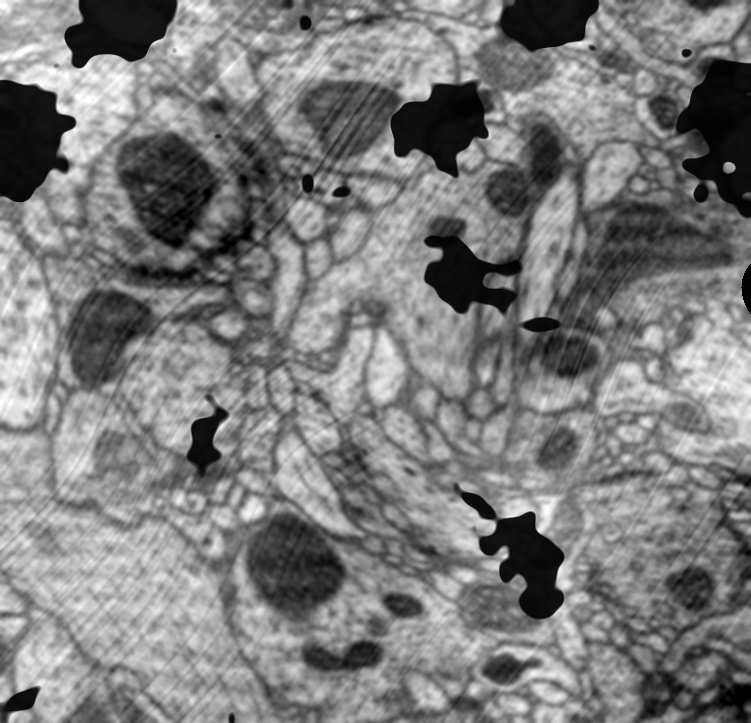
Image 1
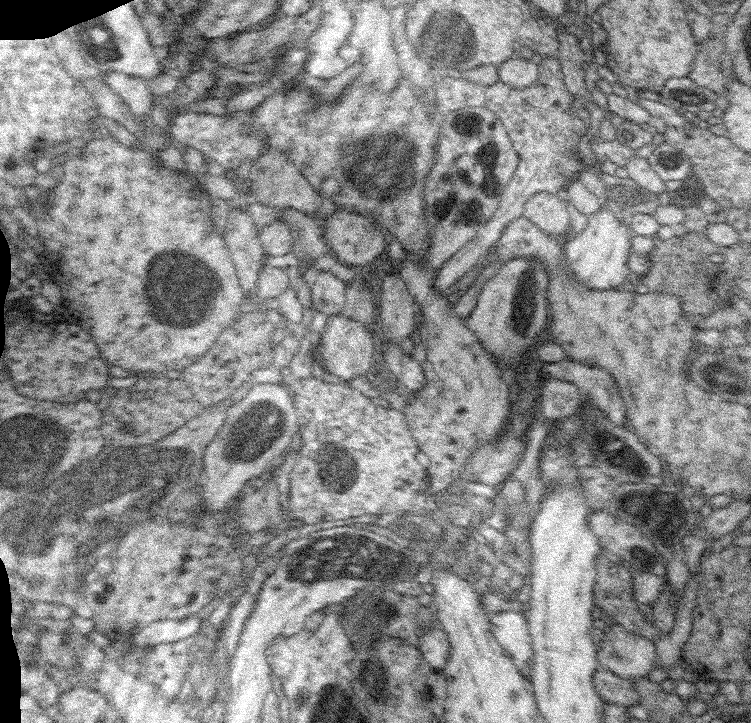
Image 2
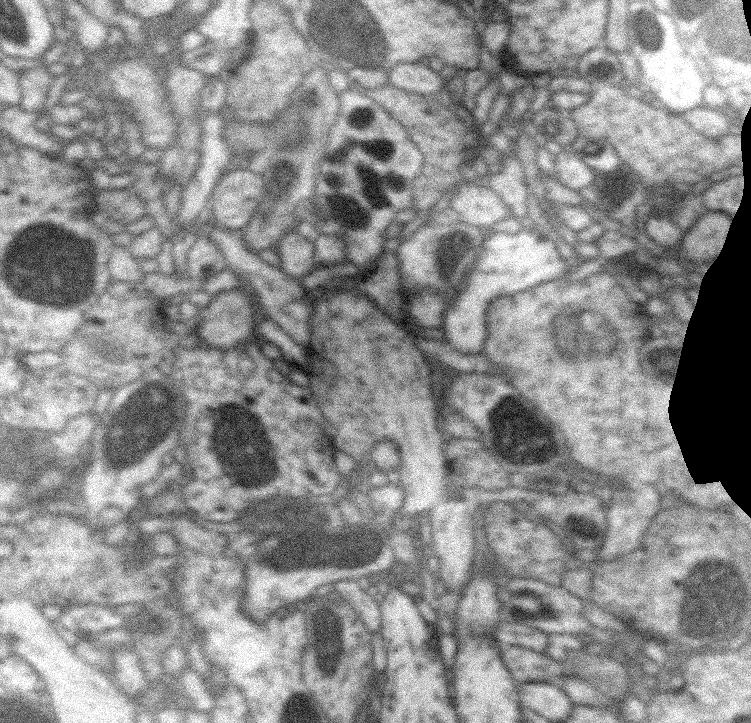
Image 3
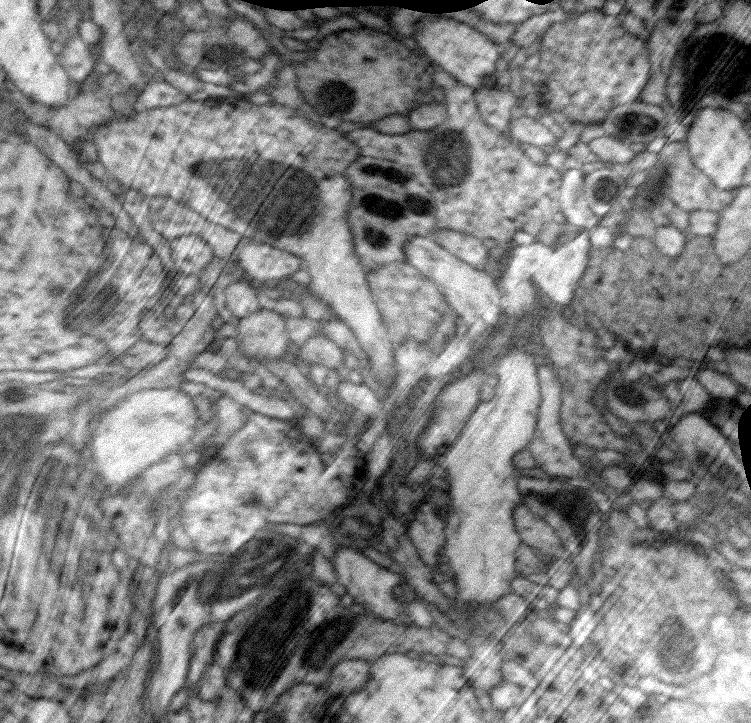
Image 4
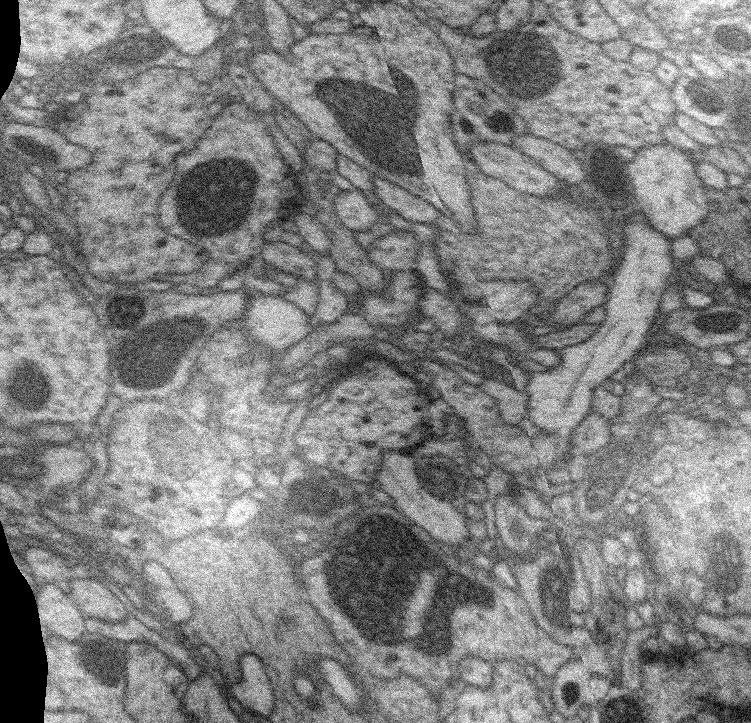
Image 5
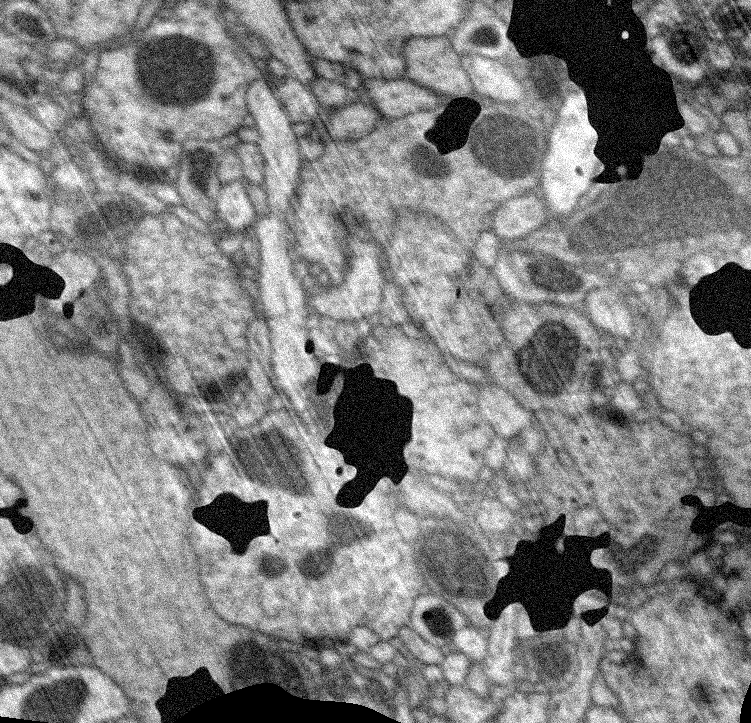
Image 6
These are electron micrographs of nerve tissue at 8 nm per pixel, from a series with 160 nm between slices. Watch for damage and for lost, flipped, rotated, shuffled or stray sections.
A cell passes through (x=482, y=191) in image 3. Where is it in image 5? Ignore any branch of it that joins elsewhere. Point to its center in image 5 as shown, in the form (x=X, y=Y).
(x=561, y=162)

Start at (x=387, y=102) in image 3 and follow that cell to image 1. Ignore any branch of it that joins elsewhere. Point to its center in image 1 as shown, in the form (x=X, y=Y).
(x=591, y=110)

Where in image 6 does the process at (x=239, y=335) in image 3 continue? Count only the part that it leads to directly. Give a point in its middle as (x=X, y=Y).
(x=353, y=123)

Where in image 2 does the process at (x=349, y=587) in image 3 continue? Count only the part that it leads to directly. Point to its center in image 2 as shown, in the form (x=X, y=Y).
(x=435, y=647)

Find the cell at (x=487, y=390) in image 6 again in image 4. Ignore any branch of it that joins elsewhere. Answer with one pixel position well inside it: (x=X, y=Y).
(x=536, y=533)

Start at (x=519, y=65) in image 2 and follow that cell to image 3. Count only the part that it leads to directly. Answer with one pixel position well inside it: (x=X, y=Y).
(x=419, y=78)

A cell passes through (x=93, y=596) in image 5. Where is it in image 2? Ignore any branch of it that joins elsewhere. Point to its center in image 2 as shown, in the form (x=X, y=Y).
(x=83, y=709)

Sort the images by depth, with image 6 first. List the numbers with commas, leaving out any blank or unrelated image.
6, 1, 5, 4, 2, 3

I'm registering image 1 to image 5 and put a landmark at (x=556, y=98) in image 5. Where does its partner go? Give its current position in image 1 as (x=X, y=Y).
(x=542, y=104)

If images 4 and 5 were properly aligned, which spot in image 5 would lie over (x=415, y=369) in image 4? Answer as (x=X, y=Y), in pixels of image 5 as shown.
(x=543, y=289)

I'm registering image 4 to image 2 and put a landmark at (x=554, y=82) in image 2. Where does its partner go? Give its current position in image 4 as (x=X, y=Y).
(x=470, y=136)

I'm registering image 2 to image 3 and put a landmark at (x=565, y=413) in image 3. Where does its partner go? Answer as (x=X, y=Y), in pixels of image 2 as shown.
(x=657, y=432)

